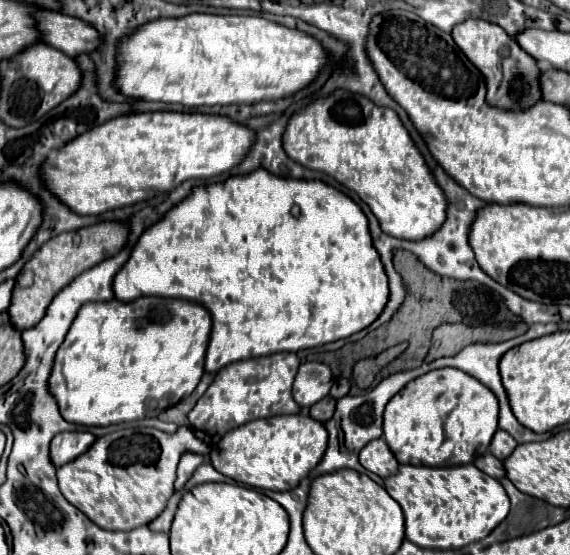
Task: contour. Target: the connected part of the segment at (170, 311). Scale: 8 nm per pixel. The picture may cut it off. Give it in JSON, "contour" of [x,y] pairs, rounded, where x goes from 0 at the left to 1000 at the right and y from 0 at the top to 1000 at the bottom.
{"contour":[[[254,533],[233,544],[153,544],[107,620],[86,699],[114,757],[191,768],[275,750],[332,714],[356,670],[370,566],[346,544]]]}

